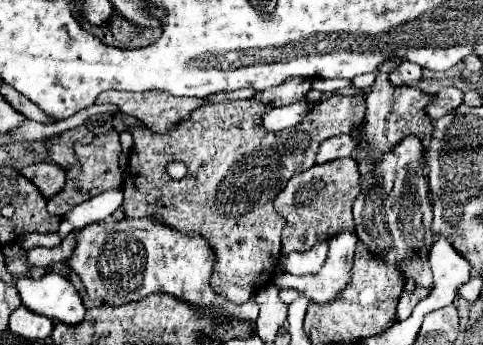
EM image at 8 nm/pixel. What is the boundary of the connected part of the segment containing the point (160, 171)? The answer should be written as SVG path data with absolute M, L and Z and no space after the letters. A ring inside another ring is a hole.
M335 93L329 99L315 103L299 125L283 131L267 131L263 127L261 117L271 109L271 105L255 99L223 101L193 111L193 115L185 123L181 123L181 127L169 131L169 135L153 135L153 131L143 125L131 125L127 129L133 135L133 149L129 153L129 165L125 169L125 199L121 211L127 219L151 217L153 221L165 223L167 227L177 229L185 235L201 235L215 255L215 267L211 275L213 291L237 305L249 301L253 293L259 287L265 287L277 273L281 257L281 231L285 219L273 209L273 199L281 193L281 189L285 189L285 183L295 173L301 173L315 165L317 147L325 139L341 133L353 133L361 125L367 105L363 97L345 97ZM173 161L181 161L187 167L187 175L181 181L173 181L165 169Z

